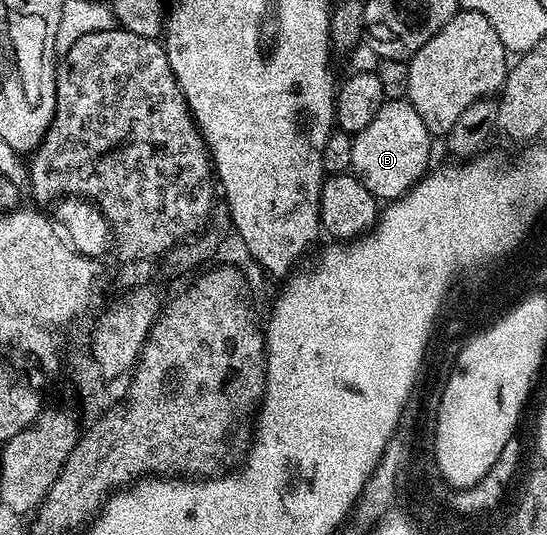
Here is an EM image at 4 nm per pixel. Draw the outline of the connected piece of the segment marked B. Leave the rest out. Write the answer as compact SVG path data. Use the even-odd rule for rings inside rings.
M406 99L384 100L381 111L373 115L369 127L354 134L354 139L351 164L354 176L383 203L404 197L423 178L432 164L430 153L433 135L425 127L421 115L417 115L411 102Z

